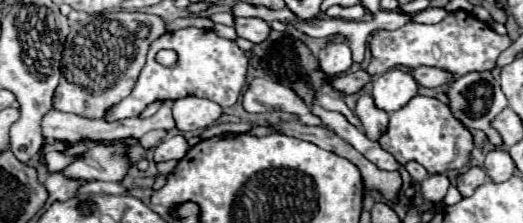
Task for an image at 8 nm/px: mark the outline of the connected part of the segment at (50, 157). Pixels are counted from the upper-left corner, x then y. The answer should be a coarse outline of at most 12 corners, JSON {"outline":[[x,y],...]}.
{"outline":[[52,148],[46,150],[48,170],[46,176],[60,172],[74,158],[54,152]]}

